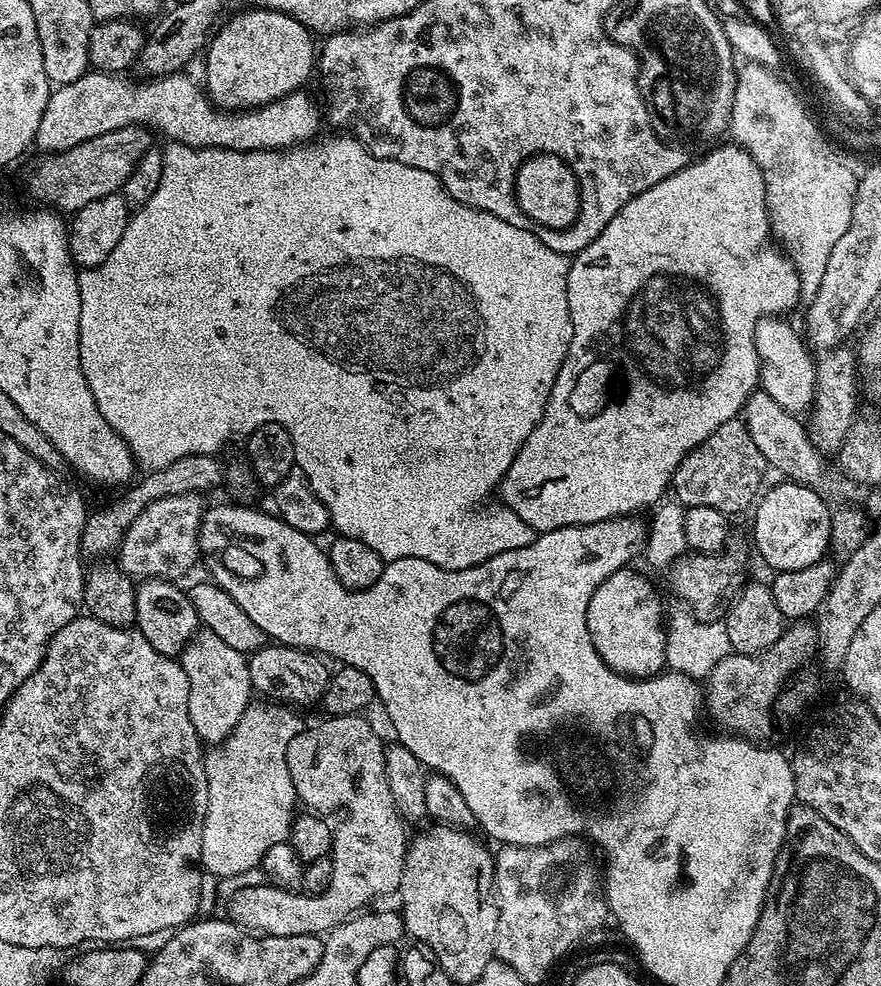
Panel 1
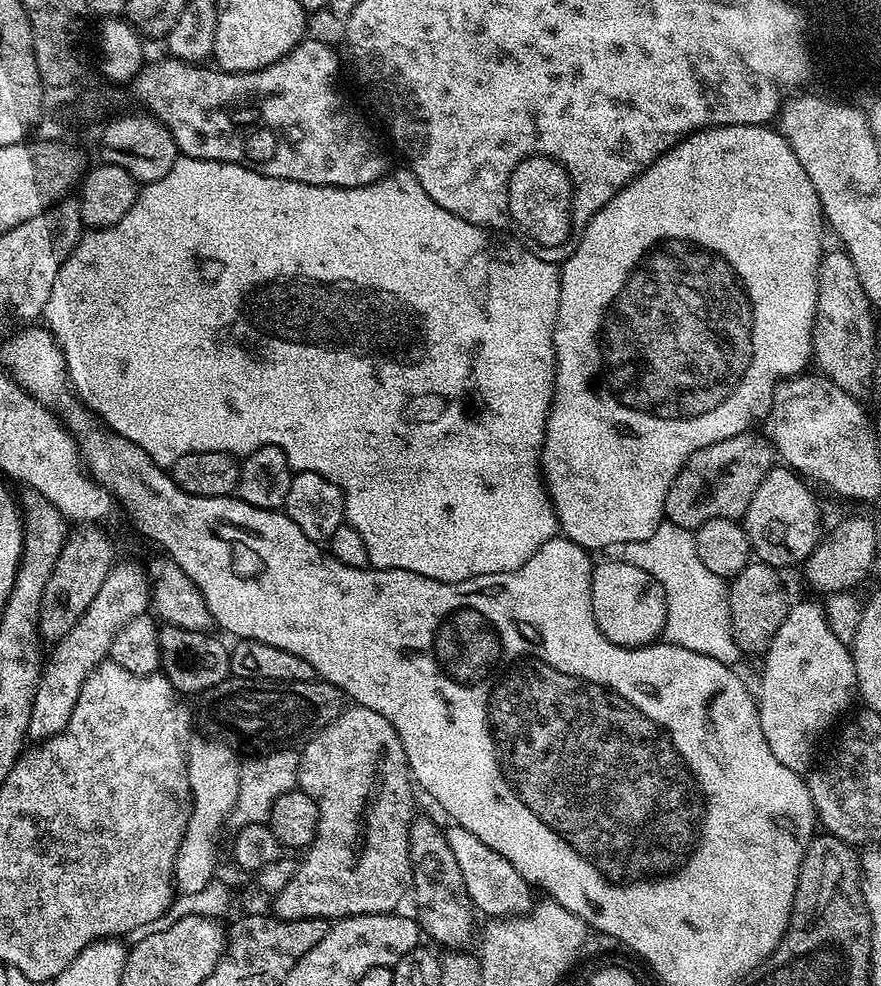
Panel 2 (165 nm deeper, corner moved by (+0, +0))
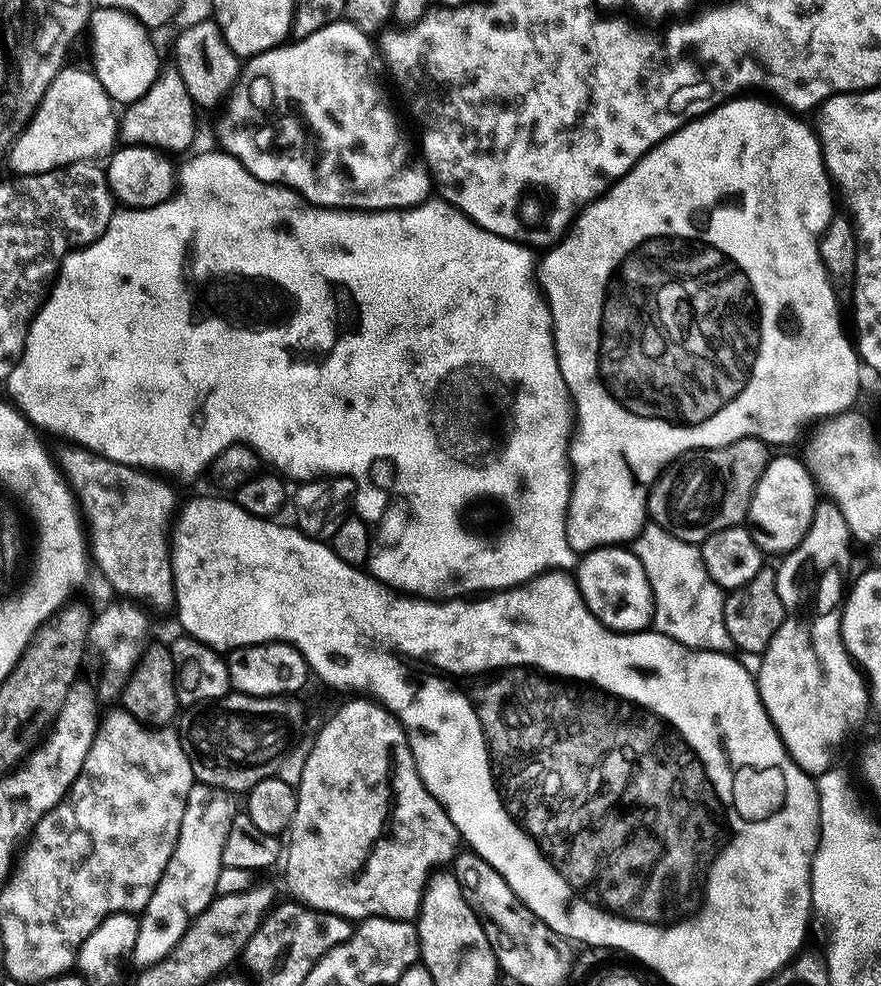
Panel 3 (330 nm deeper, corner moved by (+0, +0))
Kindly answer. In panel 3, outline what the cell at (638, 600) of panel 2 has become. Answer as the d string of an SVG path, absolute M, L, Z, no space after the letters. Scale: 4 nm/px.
M609 546L583 553L575 565L574 575L588 609L613 632L643 632L651 625L652 616L656 613L656 599L652 596L652 587L642 562L638 562L638 558L627 547Z

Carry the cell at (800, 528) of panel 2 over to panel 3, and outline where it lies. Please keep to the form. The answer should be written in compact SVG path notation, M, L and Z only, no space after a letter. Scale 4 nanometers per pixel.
M776 455L769 459L766 470L762 470L762 478L758 478L747 518L752 537L761 553L785 554L794 551L803 542L818 505L816 496L818 497L816 481L809 474L803 459Z

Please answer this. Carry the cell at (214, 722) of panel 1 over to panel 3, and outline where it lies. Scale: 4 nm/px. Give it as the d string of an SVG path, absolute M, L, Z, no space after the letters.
M193 783L182 814L182 830L178 830L174 854L170 862L166 862L166 870L139 917L138 942L132 951L133 965L148 968L168 953L180 941L182 934L186 934L192 919L202 914L209 902L216 899L220 869L224 867L222 848L226 846L226 836L230 834L232 819L238 811L238 805L231 799L233 797L215 783Z

